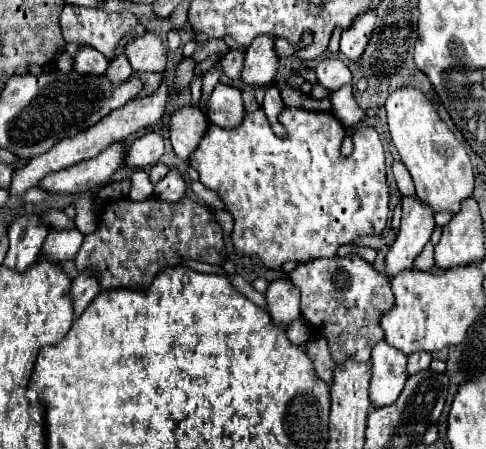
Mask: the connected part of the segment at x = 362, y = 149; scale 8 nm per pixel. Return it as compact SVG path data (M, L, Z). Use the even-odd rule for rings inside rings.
M288 108L284 110L280 116L278 116L280 124L284 126L286 130L286 136L276 136L274 130L270 128L268 120L266 120L266 114L264 110L256 110L256 112L248 112L244 116L244 124L234 128L234 130L224 130L220 126L214 126L210 124L204 138L200 140L198 148L192 152L190 156L190 166L198 170L200 174L200 182L214 190L220 200L224 202L226 210L232 214L234 218L234 232L232 232L232 244L234 244L234 250L240 254L240 256L258 256L262 260L262 264L268 268L268 270L282 270L282 266L286 262L294 262L294 264L304 264L304 262L312 262L316 258L336 258L336 252L340 246L344 244L354 244L358 238L362 236L380 236L386 228L386 222L388 222L388 184L386 184L386 166L384 166L384 148L382 148L382 142L380 142L380 136L378 132L368 126L368 122L362 122L362 126L356 130L352 142L354 142L354 150L350 156L344 156L340 152L340 146L342 146L342 140L344 140L344 126L342 122L332 116L332 114L326 114L326 112L310 112L310 110L300 110L300 108Z

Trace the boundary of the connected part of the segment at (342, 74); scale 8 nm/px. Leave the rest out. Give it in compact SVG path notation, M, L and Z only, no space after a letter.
M326 58L316 66L316 78L324 88L338 90L352 80L352 72L340 58Z

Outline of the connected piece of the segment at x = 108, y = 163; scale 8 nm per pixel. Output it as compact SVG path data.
M124 140L112 142L96 158L48 174L44 182L40 182L40 188L46 188L50 192L70 192L70 194L82 194L86 190L92 190L94 186L110 180L124 166L126 150L128 146L124 144Z

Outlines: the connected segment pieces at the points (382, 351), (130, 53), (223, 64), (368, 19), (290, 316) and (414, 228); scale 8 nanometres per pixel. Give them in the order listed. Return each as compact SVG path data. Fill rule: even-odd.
M384 340L372 350L372 380L370 402L376 408L396 402L406 382L406 356L388 346Z
M152 32L132 38L126 44L124 54L134 72L162 72L166 66L166 50L162 46L162 40Z
M228 50L224 54L220 54L220 70L230 78L230 80L238 80L240 78L240 70L242 70L242 60L244 60L244 52L242 50Z
M368 8L362 14L356 16L356 20L342 32L340 40L340 52L348 60L358 60L370 40L370 34L376 24L376 10Z
M288 278L270 282L264 298L266 310L276 326L288 328L294 320L300 318L300 292Z
M402 198L402 222L396 242L390 244L384 258L386 278L396 278L404 270L410 270L414 258L422 252L430 240L434 228L434 212L418 198Z

